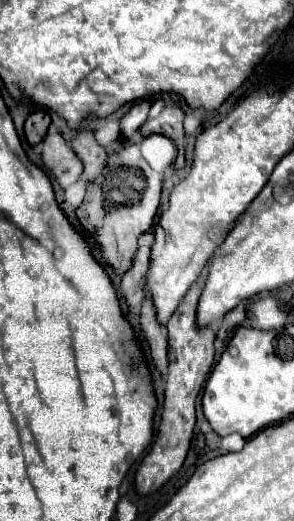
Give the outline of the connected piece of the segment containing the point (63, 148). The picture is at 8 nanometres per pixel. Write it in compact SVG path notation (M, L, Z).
M59 132L45 136L41 156L45 166L57 176L63 188L77 182L83 174L83 164L79 162L79 156L75 154L75 150L71 150L71 146Z

